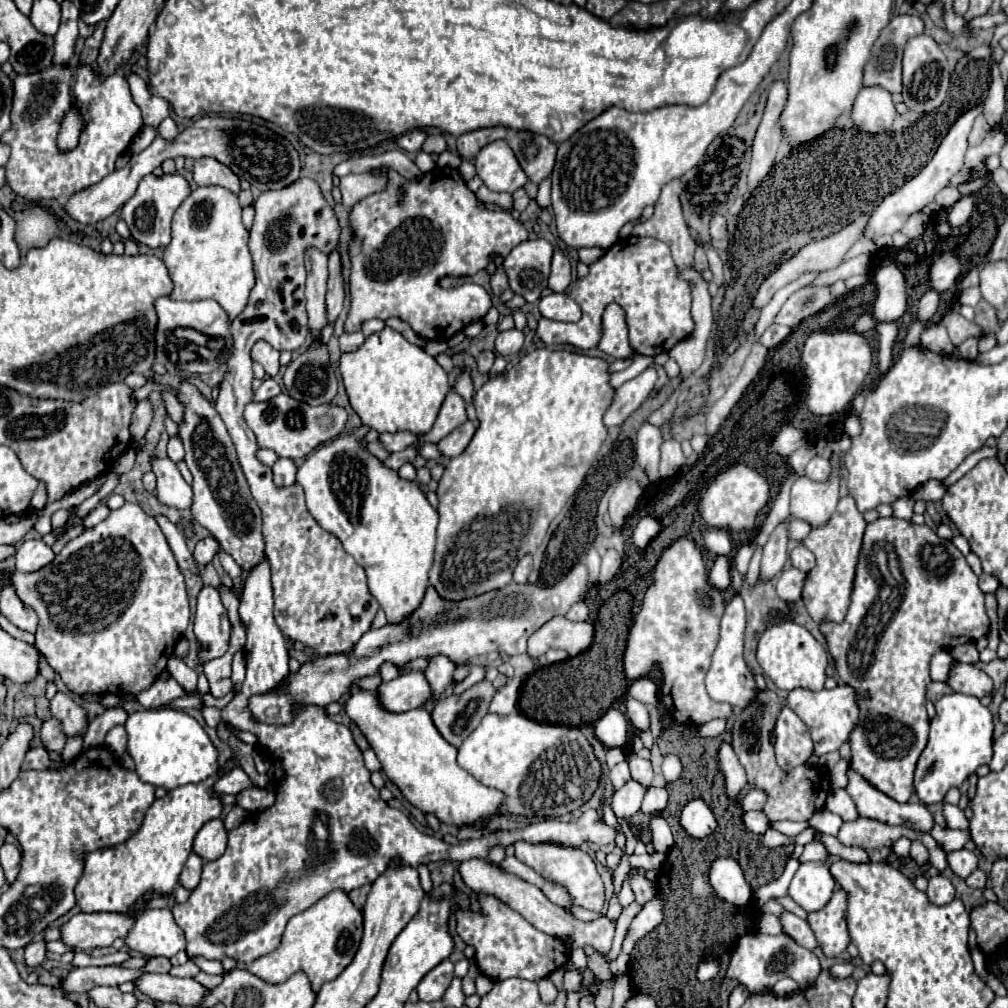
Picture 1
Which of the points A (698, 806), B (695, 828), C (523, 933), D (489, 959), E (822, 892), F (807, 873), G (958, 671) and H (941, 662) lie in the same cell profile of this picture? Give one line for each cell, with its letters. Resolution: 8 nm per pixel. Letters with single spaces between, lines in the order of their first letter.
A B
C D
E F
G
H

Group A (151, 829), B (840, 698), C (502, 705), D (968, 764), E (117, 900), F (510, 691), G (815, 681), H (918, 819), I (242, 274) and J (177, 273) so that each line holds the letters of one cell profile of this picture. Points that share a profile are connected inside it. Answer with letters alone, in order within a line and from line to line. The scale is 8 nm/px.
A E
B
C F
D
G
H
I J

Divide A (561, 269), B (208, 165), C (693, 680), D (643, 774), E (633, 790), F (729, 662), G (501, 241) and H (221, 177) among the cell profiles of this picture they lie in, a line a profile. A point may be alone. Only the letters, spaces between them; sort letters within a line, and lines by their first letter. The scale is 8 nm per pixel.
A
B H
C
D
E
F
G

